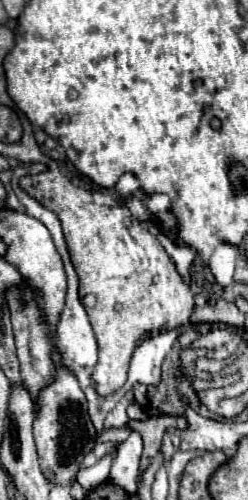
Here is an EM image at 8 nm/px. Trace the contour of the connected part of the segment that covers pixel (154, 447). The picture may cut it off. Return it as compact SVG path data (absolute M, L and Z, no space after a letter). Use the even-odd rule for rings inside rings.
M151 416L143 422L127 422L125 428L131 430L139 430L139 434L143 436L143 446L151 448L151 454L145 456L155 456L161 448L161 438L165 434L167 428L187 428L187 420L185 418L173 418L173 416Z

